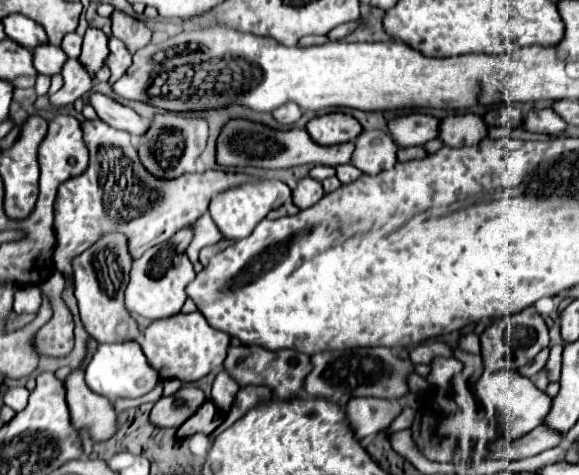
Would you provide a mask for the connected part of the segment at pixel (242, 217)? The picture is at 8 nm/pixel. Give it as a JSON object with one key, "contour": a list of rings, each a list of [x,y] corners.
{"contour":[[[260,179],[260,181],[252,181],[240,187],[232,187],[226,189],[222,193],[218,193],[212,201],[210,201],[210,215],[216,223],[216,227],[220,229],[220,233],[226,239],[244,239],[252,233],[252,229],[256,227],[256,223],[260,223],[272,209],[284,205],[290,199],[290,187],[282,181],[270,181],[270,179]]]}

